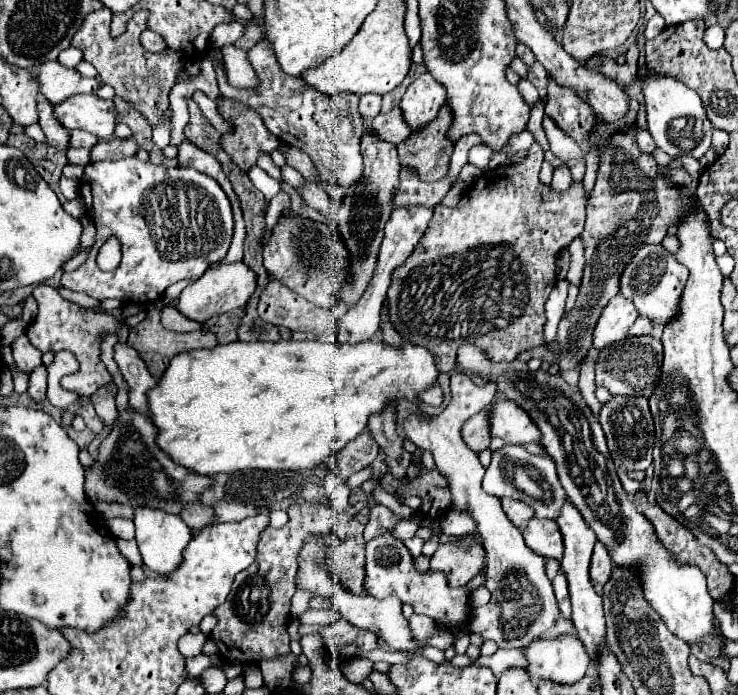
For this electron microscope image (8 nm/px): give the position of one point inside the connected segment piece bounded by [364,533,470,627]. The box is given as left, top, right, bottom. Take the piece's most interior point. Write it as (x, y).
(390, 570)

